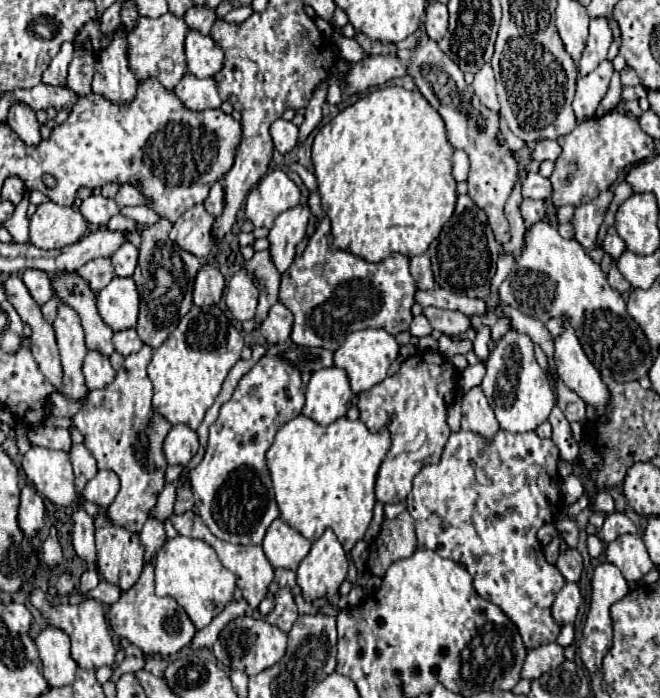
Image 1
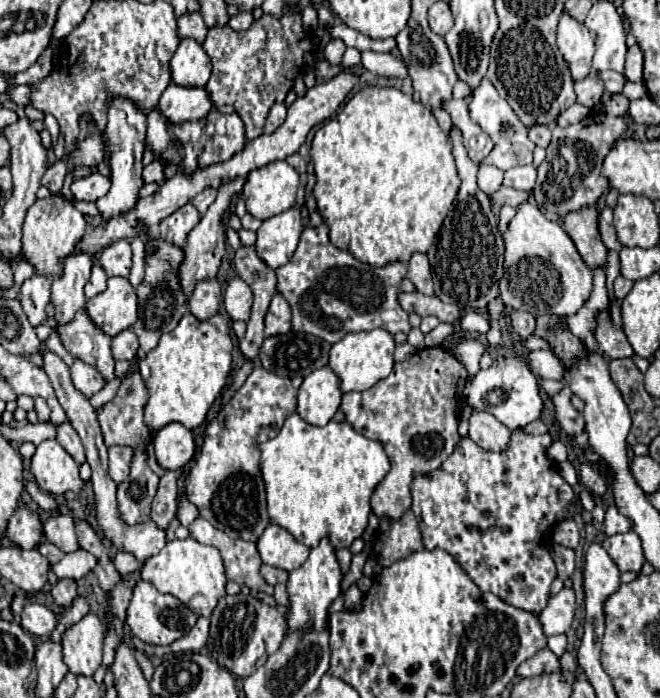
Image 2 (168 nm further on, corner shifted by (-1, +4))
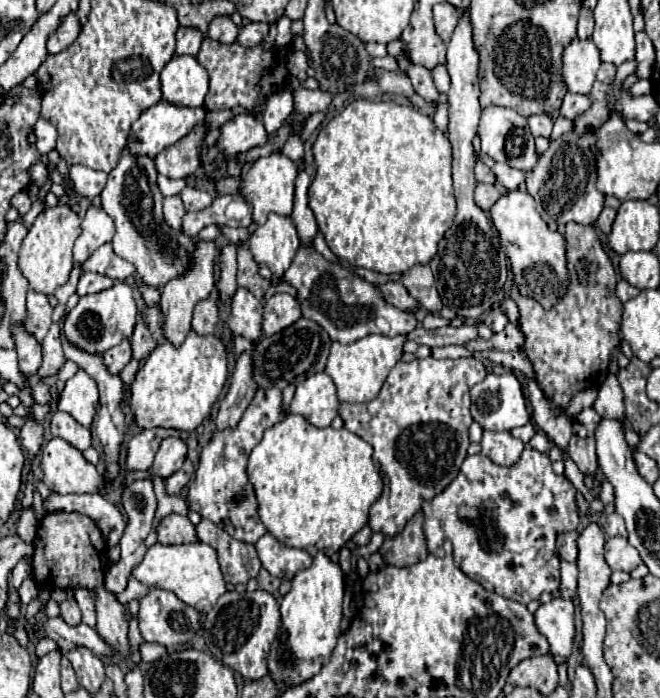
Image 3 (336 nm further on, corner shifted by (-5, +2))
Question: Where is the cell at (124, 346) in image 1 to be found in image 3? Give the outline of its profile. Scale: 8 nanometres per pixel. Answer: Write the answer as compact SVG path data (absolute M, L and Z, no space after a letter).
M122 340L120 344L116 344L114 348L104 352L104 362L106 368L110 370L110 374L120 374L120 370L132 360L132 350L130 350L130 342Z

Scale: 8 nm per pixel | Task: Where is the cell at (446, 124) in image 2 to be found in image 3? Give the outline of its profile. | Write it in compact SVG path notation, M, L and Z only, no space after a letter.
M410 62L410 66L408 66L406 72L408 72L408 78L412 80L414 90L416 90L422 98L426 98L428 102L436 102L436 100L438 100L440 92L438 92L436 86L434 86L434 80L432 80L430 70L426 70L424 66L418 66L418 64Z

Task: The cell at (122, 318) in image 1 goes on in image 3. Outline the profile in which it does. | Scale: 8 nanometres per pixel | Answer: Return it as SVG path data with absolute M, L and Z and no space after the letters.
M114 282L114 286L108 290L82 296L80 302L66 316L62 332L66 340L78 346L80 350L90 354L102 354L112 346L116 346L118 342L122 342L124 338L130 338L136 318L138 318L138 308L132 296L132 288L126 282Z

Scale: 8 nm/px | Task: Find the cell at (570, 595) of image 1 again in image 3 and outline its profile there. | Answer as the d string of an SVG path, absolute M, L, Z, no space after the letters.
M554 598L548 604L538 606L534 612L538 632L550 644L550 656L556 664L566 664L574 646L574 604L570 600Z

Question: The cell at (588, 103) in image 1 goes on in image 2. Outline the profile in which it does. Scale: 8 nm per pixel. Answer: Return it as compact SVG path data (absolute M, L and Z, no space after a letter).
M590 72L590 76L586 76L586 80L578 80L574 84L574 90L578 94L578 102L592 108L596 102L600 102L602 94L606 92L602 80L596 76L596 72Z

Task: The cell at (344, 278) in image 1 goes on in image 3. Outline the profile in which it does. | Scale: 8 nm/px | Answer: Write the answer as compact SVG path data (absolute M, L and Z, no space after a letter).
M302 246L298 250L292 266L284 272L284 282L292 284L298 290L298 302L302 308L302 316L318 322L330 334L330 338L336 342L350 344L368 334L376 334L378 330L376 330L374 320L378 316L382 316L390 322L392 328L390 328L388 336L406 334L416 328L416 318L408 312L402 312L390 304L386 304L374 284L354 276L352 270L342 268L340 264L328 262L312 246Z

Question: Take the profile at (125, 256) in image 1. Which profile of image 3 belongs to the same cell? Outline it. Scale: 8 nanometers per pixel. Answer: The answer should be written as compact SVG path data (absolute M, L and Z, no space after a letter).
M104 244L98 250L94 250L94 254L90 254L90 258L82 264L82 270L98 272L112 280L124 280L128 276L134 276L134 266L118 258L110 244Z

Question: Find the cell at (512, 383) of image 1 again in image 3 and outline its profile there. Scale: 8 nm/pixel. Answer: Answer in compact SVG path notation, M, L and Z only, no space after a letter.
M506 372L502 376L496 374L488 374L482 382L478 382L472 390L472 418L474 422L478 422L484 430L512 430L516 426L524 426L530 420L530 414L526 410L526 398L522 394L522 386L518 382L518 378L512 372Z

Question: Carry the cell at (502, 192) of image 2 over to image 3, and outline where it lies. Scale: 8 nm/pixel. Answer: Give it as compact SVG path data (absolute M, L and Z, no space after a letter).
M476 182L476 192L474 192L474 202L482 208L482 210L490 210L490 206L498 200L500 192L496 190L494 184L484 184L484 182Z

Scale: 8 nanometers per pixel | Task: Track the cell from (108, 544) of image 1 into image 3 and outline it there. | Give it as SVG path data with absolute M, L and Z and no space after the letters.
M170 514L162 518L158 526L158 542L162 544L190 544L196 542L196 526L188 520L188 516Z

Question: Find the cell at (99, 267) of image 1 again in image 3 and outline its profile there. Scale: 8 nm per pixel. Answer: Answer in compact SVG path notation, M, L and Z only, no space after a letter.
M82 272L80 282L78 282L78 296L86 296L86 294L96 294L102 292L106 288L110 288L114 282L102 274L94 274L94 272Z

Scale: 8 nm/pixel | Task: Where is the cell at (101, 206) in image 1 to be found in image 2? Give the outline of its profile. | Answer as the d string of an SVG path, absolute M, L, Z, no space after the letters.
M94 172L88 178L74 180L70 190L72 190L76 202L82 202L82 200L84 202L96 202L98 198L106 196L106 192L110 190L110 178L104 178L98 172Z

